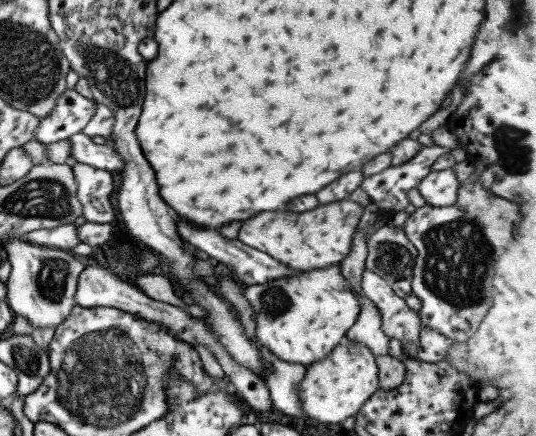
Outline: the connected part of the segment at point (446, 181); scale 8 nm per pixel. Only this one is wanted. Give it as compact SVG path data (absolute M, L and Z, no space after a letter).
M451 167L443 171L431 171L416 185L416 189L427 205L445 207L457 199L459 184Z

